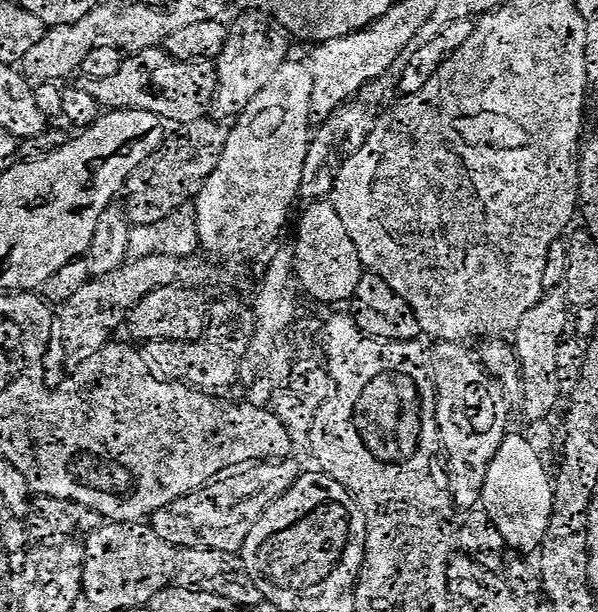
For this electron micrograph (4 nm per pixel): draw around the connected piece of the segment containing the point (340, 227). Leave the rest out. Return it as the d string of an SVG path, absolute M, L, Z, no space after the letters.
M331 201L316 202L305 208L304 215L296 226L294 249L296 277L305 295L308 293L320 302L347 303L352 299L360 283L362 267L358 249Z

